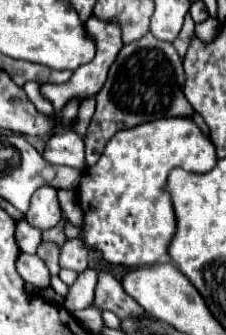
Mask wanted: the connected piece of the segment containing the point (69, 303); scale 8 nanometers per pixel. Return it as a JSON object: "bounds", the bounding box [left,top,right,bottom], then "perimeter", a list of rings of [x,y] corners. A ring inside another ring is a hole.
{"bounds":[64,269,96,313],"perimeter":[[[86,269],[78,275],[78,283],[70,287],[70,293],[64,301],[64,309],[74,313],[76,309],[92,307],[94,303],[94,287],[96,287],[96,269]]]}

